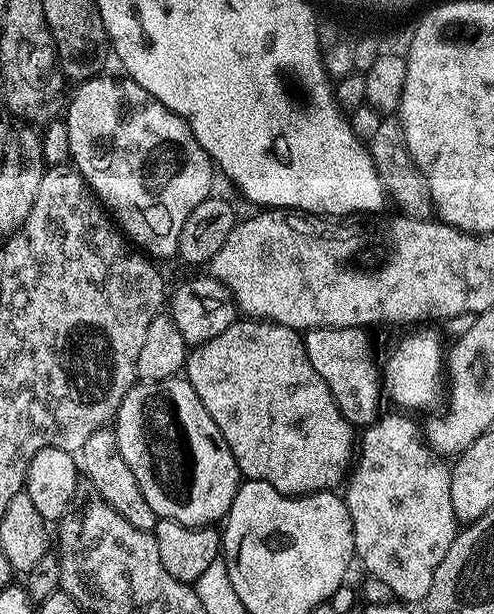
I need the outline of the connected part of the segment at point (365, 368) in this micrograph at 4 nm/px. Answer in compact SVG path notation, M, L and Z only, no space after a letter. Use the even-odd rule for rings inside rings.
M360 326L347 328L315 328L304 331L305 351L311 360L311 366L323 376L323 384L331 388L331 396L335 396L335 404L339 412L355 428L368 428L373 425L382 413L381 388L383 389L383 370L377 367L377 358L373 355L373 342L369 339L370 331Z

